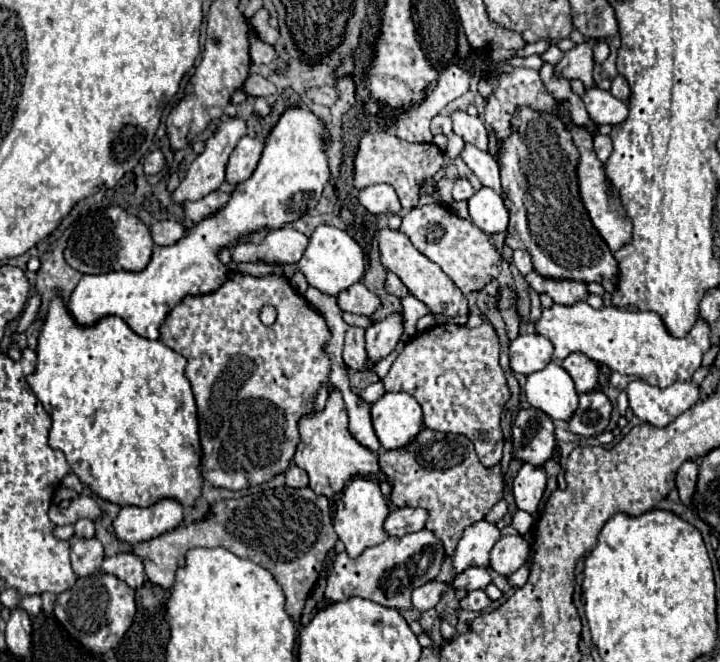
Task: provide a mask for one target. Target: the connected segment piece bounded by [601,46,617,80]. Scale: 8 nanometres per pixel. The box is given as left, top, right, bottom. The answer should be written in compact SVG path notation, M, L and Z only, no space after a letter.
M611 46L611 52L609 52L607 60L601 64L601 68L609 74L609 78L611 78L611 80L617 76L617 70L615 70L615 60L617 60L617 48L615 48L615 46Z

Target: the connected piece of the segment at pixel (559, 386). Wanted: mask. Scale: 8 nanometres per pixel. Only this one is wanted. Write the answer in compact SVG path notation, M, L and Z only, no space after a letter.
M549 362L543 370L527 376L527 402L543 410L553 420L569 420L577 410L577 390L571 376L557 362Z

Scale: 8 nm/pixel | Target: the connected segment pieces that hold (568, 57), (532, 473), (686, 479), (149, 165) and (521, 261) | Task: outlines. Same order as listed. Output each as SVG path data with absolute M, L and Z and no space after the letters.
M585 42L585 44L579 44L577 48L569 50L563 54L563 58L555 64L555 76L557 78L567 78L567 80L573 80L573 78L579 78L583 80L585 88L593 88L593 76L591 76L591 70L593 70L593 52L591 52L591 42Z
M523 464L513 480L513 496L519 510L537 514L539 502L545 492L547 474L545 468L533 468L533 464Z
M687 460L685 464L681 464L679 472L677 472L677 492L683 504L691 506L691 496L695 492L695 484L697 484L697 462Z
M155 150L151 152L147 158L145 158L145 164L143 164L143 170L147 176L151 174L159 174L165 166L165 158L163 158L163 152L161 150Z
M513 250L513 266L525 276L531 272L531 256L525 250Z

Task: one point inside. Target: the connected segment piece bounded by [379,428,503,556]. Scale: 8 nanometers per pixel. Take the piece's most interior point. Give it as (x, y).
(440, 472)

